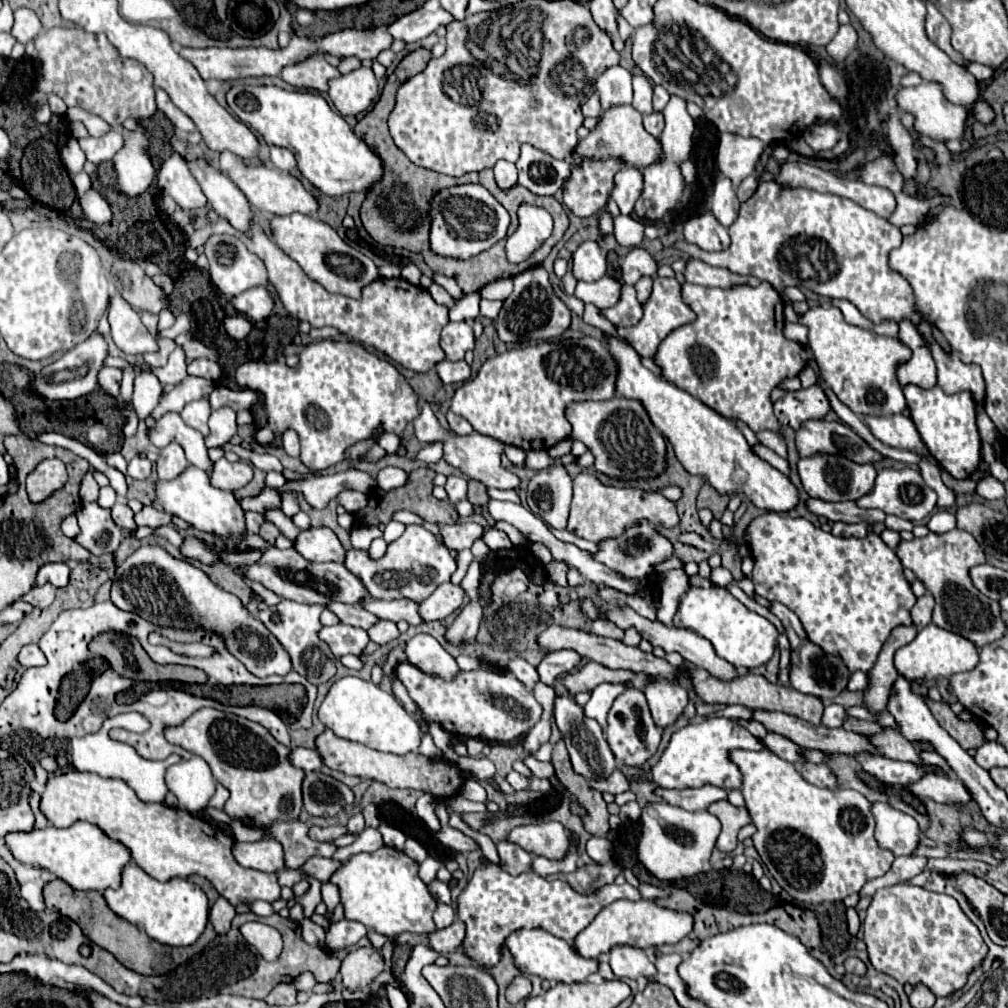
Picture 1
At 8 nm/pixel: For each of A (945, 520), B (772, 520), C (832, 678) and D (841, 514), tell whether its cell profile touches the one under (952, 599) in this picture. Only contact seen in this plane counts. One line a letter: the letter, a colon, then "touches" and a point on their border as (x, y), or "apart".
A: touches (942, 532)
B: touches (899, 559)
C: apart
D: apart

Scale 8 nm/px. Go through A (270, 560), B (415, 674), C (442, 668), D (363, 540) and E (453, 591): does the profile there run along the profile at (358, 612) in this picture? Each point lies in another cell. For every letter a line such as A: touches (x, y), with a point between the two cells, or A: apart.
A: touches (342, 603)
B: apart
C: apart
D: apart
E: apart

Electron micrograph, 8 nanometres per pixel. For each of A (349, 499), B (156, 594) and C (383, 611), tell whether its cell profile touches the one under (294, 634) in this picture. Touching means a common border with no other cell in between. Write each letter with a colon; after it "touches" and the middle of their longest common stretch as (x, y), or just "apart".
A: apart
B: touches (277, 640)
C: apart

